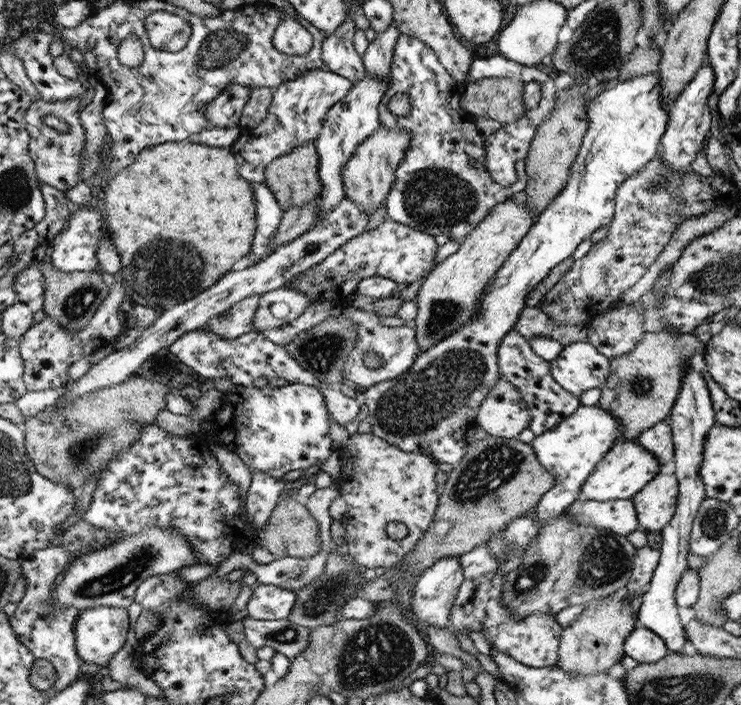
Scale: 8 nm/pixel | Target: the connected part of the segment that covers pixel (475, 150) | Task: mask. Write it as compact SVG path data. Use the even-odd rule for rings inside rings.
M401 34L396 40L391 62L390 86L379 104L379 121L386 128L405 128L411 136L404 158L395 170L395 179L386 199L386 212L390 221L413 227L432 237L447 236L450 240L462 240L482 222L490 209L526 188L528 179L525 159L517 160L517 180L510 186L496 183L485 167L485 137L475 123L476 117L460 106L460 97L466 85L454 80L438 60L437 54L425 43L410 35ZM404 93L410 98L411 111L407 117L392 115L387 104L394 94Z

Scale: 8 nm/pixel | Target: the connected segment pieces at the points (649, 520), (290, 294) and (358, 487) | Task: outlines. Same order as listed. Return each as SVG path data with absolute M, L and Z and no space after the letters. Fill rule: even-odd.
M658 473L633 497L640 529L649 535L661 531L676 513L679 482L675 475Z
M277 289L259 296L259 306L251 322L256 330L264 331L296 320L310 305L310 298L294 289Z
M371 432L355 433L350 436L346 446L338 453L343 460L343 471L339 480L341 493L348 505L346 515L341 519L346 530L344 547L359 566L365 566L370 571L374 568L390 570L416 546L433 521L441 490L435 479L435 474L438 472L436 461L421 452L400 450L397 446L383 441L382 438L378 438ZM388 522L406 524L407 536L401 540L393 540L388 537L386 534Z

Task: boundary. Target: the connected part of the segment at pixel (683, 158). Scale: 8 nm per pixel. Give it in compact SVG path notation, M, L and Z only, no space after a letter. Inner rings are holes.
M705 65L695 76L695 79L686 86L672 105L669 106L669 125L661 136L659 158L675 170L690 170L696 155L704 150L705 140L709 136L711 115L708 107L708 96L715 86L715 74L711 66Z

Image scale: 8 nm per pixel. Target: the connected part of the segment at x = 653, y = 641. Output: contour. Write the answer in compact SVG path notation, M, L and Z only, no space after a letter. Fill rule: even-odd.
M644 626L635 628L623 645L625 656L634 658L639 664L658 662L669 653L664 640Z

